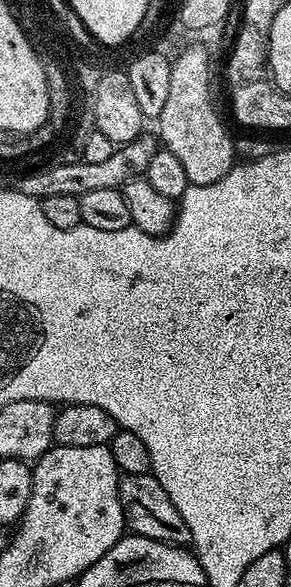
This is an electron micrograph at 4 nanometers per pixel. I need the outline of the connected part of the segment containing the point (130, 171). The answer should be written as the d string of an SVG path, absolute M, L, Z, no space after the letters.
M142 134L134 138L129 144L116 147L114 154L106 158L106 162L86 162L82 158L75 158L69 164L52 164L49 168L40 168L37 172L28 172L18 183L18 191L27 196L43 198L50 194L70 194L80 197L89 190L110 190L120 188L128 183L143 177L146 166L150 166L150 158L154 158L158 147L155 135Z

